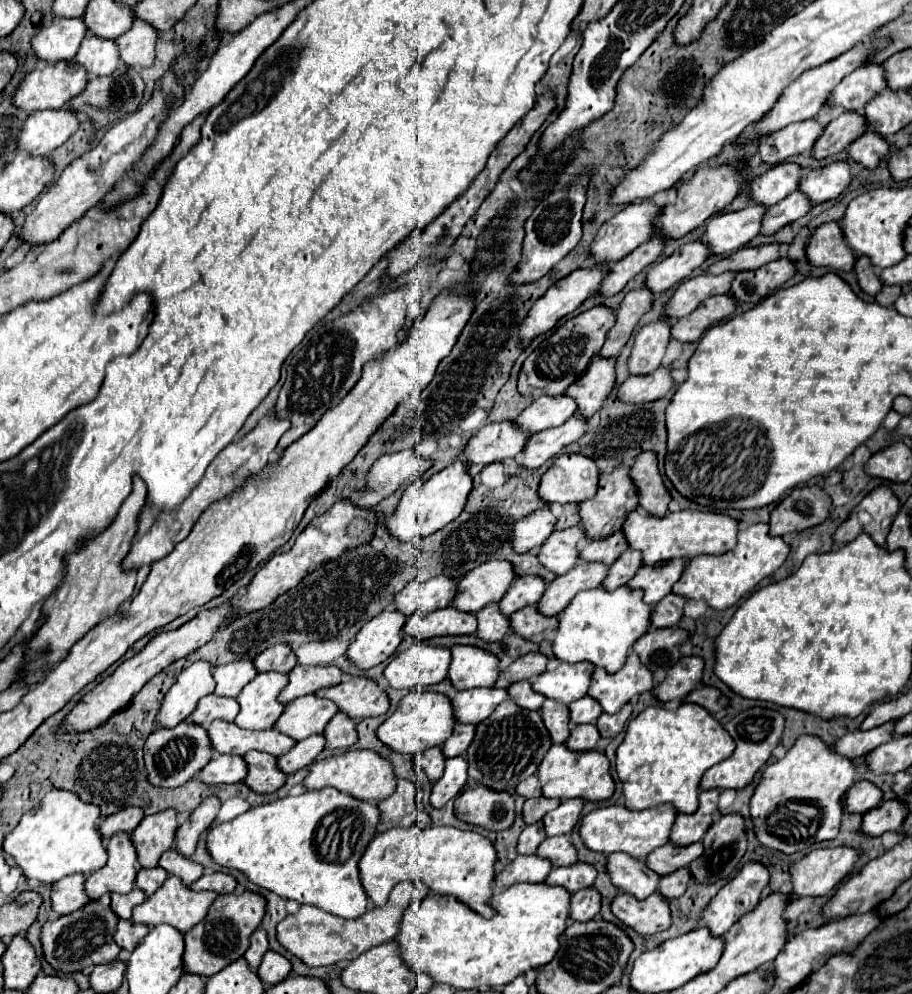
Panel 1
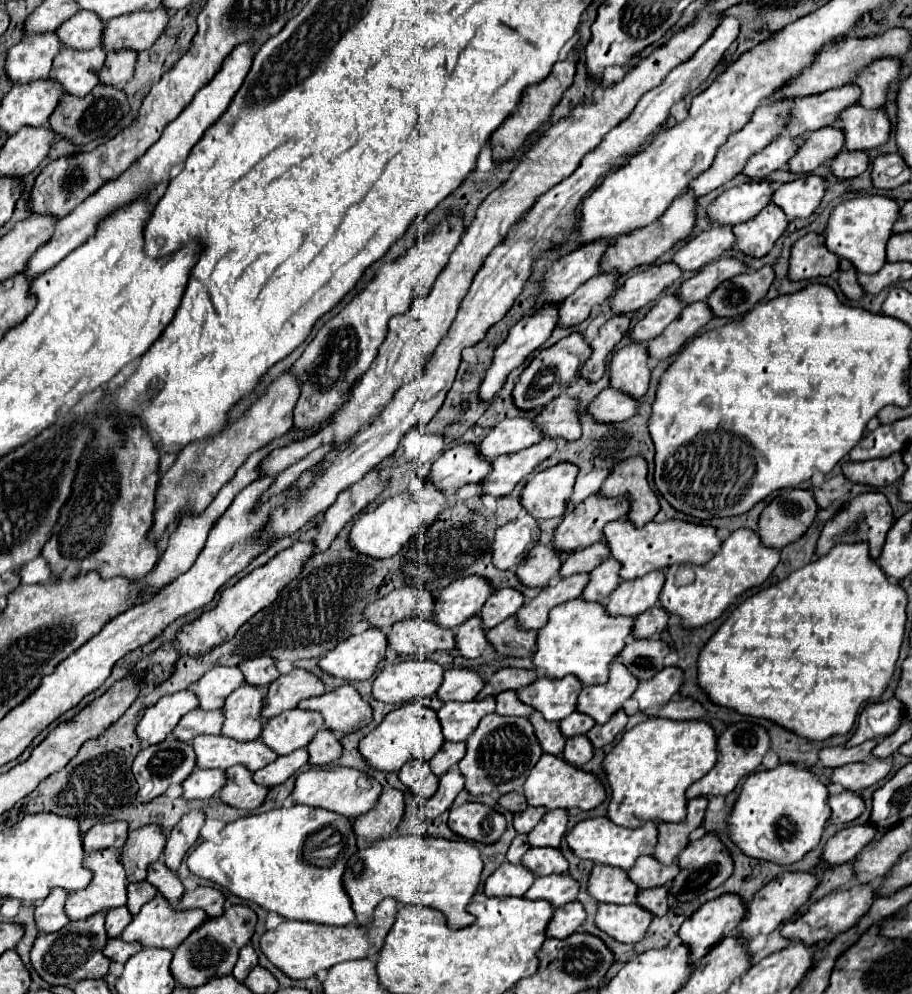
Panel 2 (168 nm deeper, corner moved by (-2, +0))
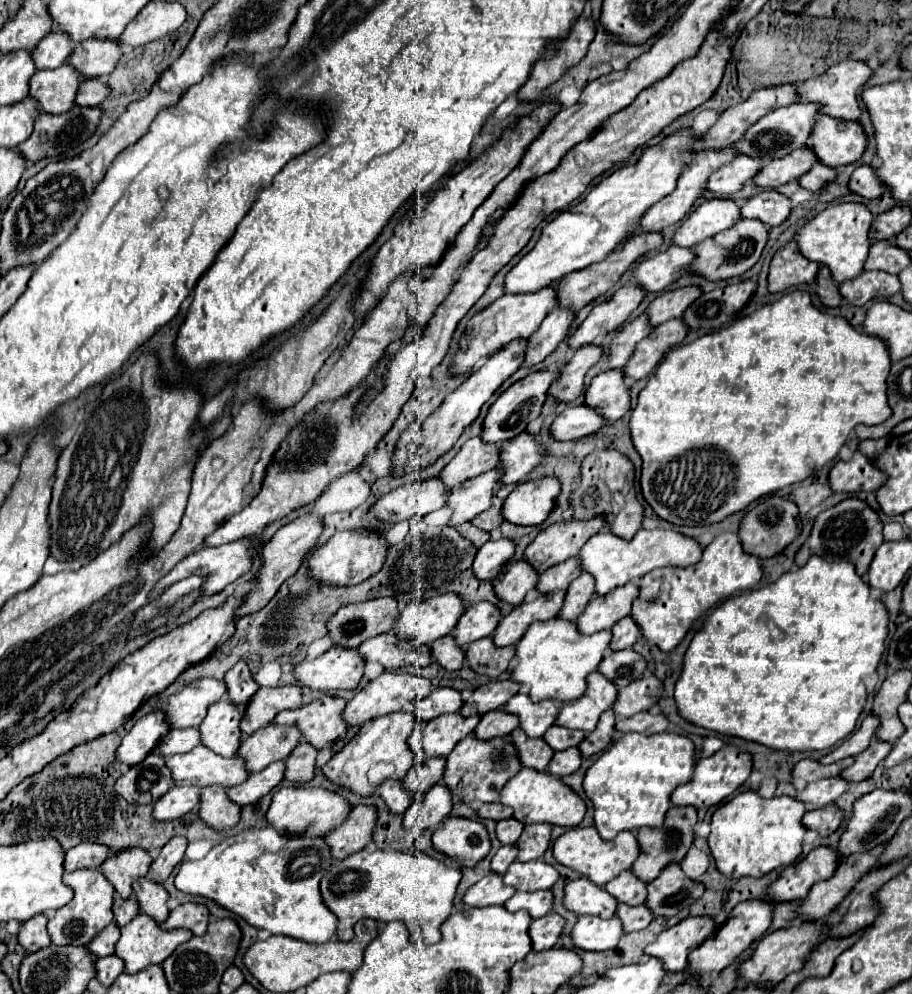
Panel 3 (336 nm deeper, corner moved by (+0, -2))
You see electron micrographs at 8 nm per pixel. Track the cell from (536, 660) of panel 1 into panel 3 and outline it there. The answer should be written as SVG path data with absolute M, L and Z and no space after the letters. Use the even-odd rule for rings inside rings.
M510 680L504 682L488 682L480 688L476 688L472 692L472 696L462 704L460 714L462 716L484 716L486 712L492 710L500 710L514 694L518 694L520 688L516 688L516 684L512 684Z

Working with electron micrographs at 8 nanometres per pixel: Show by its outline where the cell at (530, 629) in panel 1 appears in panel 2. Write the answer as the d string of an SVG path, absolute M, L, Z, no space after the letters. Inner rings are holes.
M512 616L506 622L488 630L490 644L504 656L528 656L536 650L536 630L526 630Z

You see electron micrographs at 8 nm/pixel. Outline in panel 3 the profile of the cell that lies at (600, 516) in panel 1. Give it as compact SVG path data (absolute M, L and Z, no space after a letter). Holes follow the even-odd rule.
M600 516L586 522L560 520L550 524L526 546L524 562L528 562L536 572L544 572L546 568L576 556L576 552L580 552L580 548L602 528L604 520L600 520Z

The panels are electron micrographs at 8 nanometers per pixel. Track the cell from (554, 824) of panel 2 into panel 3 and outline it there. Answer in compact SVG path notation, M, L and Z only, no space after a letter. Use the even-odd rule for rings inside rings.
M528 824L528 826L524 826L524 832L522 832L520 840L516 842L516 846L518 846L516 860L518 862L540 860L544 856L544 852L548 850L550 832L552 832L552 826L548 826L548 824Z

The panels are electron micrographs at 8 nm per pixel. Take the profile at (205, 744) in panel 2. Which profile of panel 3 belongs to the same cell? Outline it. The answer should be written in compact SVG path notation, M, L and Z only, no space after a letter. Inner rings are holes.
M202 744L186 754L166 758L166 766L172 772L174 786L224 786L232 788L248 778L244 762L234 758L214 756Z

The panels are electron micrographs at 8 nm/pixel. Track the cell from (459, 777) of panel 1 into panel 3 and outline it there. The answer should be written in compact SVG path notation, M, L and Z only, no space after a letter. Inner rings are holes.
M444 784L432 786L420 798L416 798L404 812L404 828L408 830L428 830L436 828L452 810L452 794Z

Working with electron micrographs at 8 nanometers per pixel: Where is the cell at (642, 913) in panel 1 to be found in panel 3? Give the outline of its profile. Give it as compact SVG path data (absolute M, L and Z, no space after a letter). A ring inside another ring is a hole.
M580 916L570 932L572 944L578 950L602 952L612 950L622 938L620 920L614 916L610 920L600 920L598 916Z

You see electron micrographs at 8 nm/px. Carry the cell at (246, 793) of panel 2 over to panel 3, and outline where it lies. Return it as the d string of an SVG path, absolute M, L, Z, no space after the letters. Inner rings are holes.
M204 788L196 814L212 830L230 830L240 818L240 808L228 804L226 788Z

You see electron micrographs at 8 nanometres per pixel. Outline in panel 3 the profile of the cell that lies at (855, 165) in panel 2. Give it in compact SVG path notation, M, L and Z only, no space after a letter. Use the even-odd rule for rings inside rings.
M816 162L806 174L802 174L798 178L798 184L810 192L818 192L820 188L824 188L828 182L832 182L836 176L836 170L832 168L824 168L824 164Z

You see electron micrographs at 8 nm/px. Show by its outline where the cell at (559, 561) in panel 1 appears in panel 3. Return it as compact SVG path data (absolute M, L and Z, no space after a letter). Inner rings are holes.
M520 560L520 562L506 564L500 570L500 574L492 580L492 586L498 600L504 600L516 606L524 600L524 596L530 590L534 590L536 580L538 580L538 572L532 572L532 568L528 568L528 564Z

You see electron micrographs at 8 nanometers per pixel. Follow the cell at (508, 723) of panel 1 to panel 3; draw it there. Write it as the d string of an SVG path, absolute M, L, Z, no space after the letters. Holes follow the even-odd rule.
M472 734L460 740L456 748L446 756L442 782L450 788L454 796L458 796L464 804L468 802L498 802L500 788L520 772L520 764L516 764L516 752L512 752L512 744L506 738L502 740L476 740Z

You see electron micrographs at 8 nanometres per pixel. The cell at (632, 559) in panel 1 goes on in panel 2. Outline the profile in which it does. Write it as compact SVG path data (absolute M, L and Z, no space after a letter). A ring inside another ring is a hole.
M608 558L598 568L590 572L590 582L586 586L586 592L582 592L582 598L606 604L612 590L620 584L620 562L614 562L614 558Z

